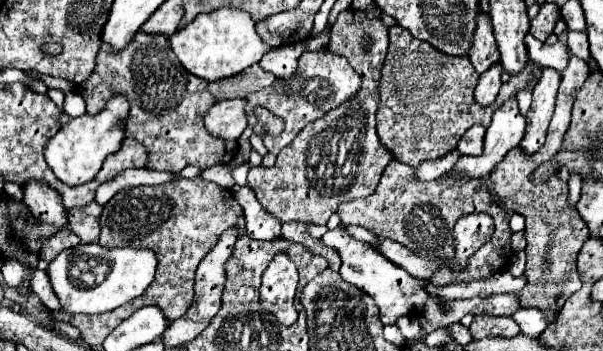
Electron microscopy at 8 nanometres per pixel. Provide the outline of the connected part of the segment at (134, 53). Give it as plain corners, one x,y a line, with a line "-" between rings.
139,30
133,42
123,50
111,50
109,44
101,44
97,66
93,74
77,86
77,92
85,98
89,114
101,112
111,96
127,96
131,112
125,132
149,150
149,170
177,174
185,166
199,166
205,170
227,162
225,140
209,134
203,126
203,116
217,100
209,94
205,80
199,80
179,64
177,56
171,52
167,36
145,34

